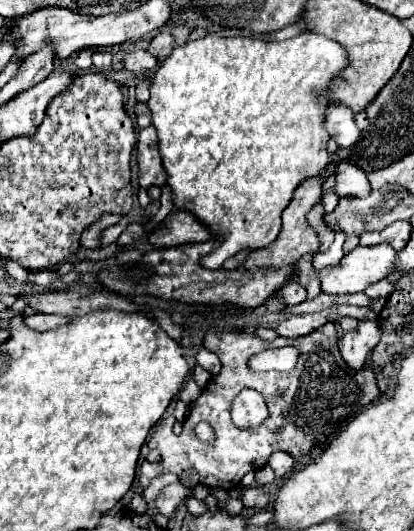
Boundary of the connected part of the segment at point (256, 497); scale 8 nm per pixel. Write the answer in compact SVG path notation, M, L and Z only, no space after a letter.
M250 486L250 488L244 488L242 492L242 504L246 508L266 508L268 496L262 490L262 486Z

